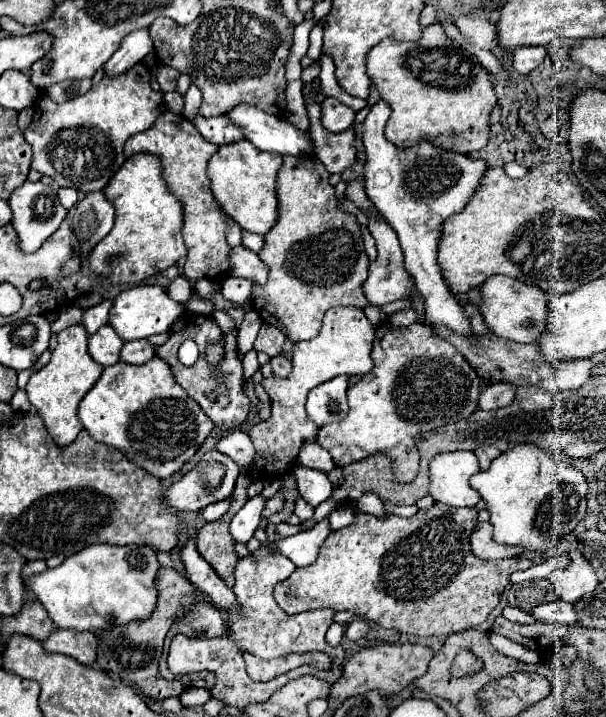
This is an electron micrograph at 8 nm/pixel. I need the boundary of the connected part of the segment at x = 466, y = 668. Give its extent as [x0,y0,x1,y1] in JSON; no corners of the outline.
[452,649,480,677]

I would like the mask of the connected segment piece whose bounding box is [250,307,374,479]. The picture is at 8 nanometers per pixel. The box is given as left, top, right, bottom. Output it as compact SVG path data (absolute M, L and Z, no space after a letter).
M332 307L328 309L320 333L310 341L298 341L292 349L292 373L288 377L264 377L262 385L272 399L272 417L266 423L250 427L250 439L256 449L256 461L250 475L258 477L258 463L262 463L260 477L278 479L296 465L298 451L304 441L314 441L318 435L316 423L308 417L304 405L308 393L320 383L338 375L366 375L374 367L370 357L374 341L374 325L366 319L362 309L356 307Z

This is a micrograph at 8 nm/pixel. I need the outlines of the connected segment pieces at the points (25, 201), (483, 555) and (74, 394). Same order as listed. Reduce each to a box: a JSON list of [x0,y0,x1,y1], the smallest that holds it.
[[8,181,68,253],[470,521,524,561],[26,325,104,447]]

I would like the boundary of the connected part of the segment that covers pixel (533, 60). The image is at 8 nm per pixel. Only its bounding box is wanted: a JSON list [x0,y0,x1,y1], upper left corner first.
[514,47,546,73]

